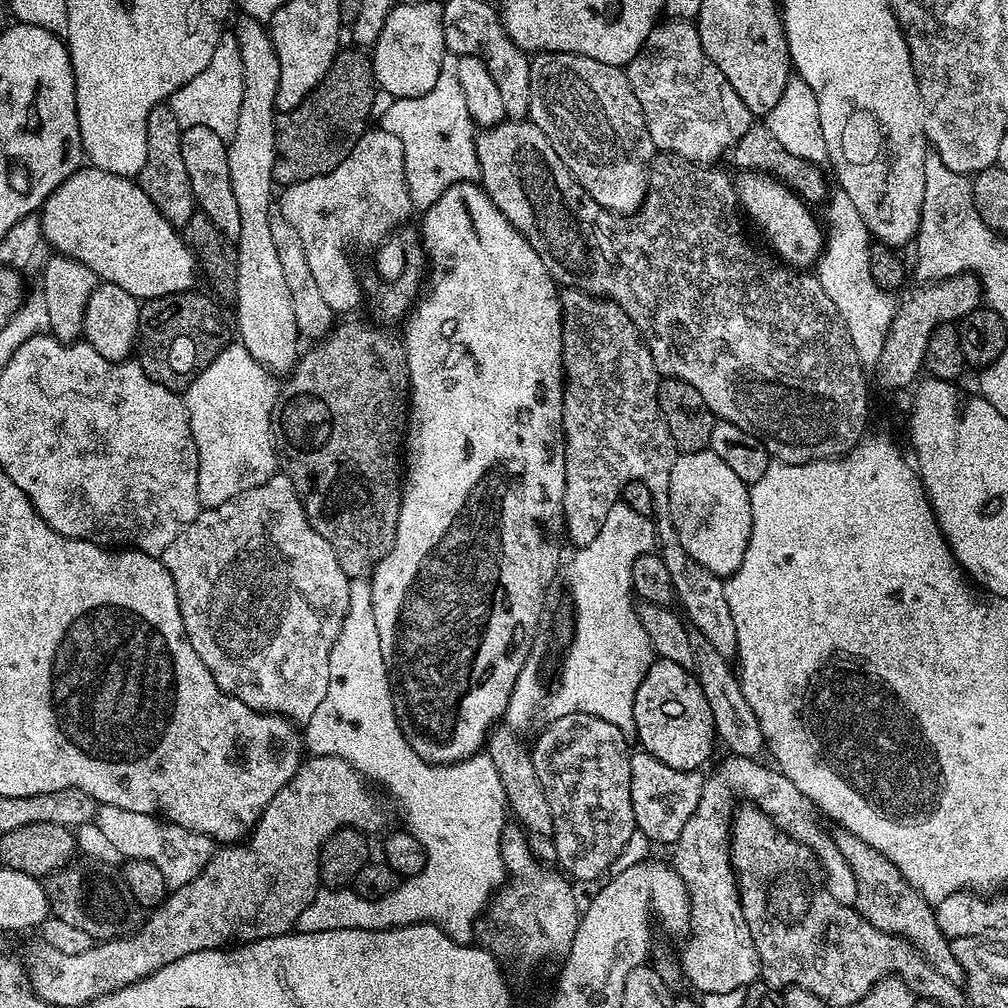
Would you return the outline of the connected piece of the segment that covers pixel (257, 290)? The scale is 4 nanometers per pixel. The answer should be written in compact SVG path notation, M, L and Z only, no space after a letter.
M241 15L234 35L242 58L244 89L240 95L238 126L232 139L227 141L230 186L234 186L234 198L242 217L242 234L234 242L238 250L238 290L236 328L240 331L239 343L250 350L252 357L273 374L291 373L301 355L302 337L294 322L294 309L290 303L290 289L278 263L278 250L270 235L270 222L274 218L269 211L274 208L274 158L276 157L276 91L280 67L278 54L272 45L267 27L253 16Z

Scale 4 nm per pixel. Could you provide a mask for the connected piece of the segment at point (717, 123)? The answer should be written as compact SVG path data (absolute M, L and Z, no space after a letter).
M668 18L657 23L654 30L646 38L642 50L634 54L634 58L626 65L628 81L634 90L634 98L638 98L638 106L642 106L642 114L646 118L646 126L650 130L650 138L660 152L672 152L695 164L715 165L731 153L732 147L750 130L754 122L752 111L738 98L734 86L710 62L706 50L702 50L702 38L698 34L695 23L688 18Z

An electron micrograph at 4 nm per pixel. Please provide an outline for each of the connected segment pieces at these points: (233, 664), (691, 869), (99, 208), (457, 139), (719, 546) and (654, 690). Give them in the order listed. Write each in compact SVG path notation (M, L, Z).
M277 474L262 482L262 486L254 486L254 490L246 490L222 502L222 506L203 509L194 518L194 522L187 524L178 534L178 538L174 538L170 546L166 546L162 559L166 570L170 570L174 578L174 586L178 594L178 610L182 614L182 626L186 638L194 654L202 658L206 670L210 670L214 682L218 682L221 690L246 702L246 706L259 712L285 716L297 726L307 724L310 714L314 714L322 698L326 698L326 686L330 686L330 650L338 638L338 630L342 626L350 602L348 590L350 578L344 573L342 566L338 566L338 558L330 542L326 542L326 538L322 538L322 534L318 534L318 530L310 526L302 502L298 498L298 490L294 490L294 482L290 482L290 478L286 475Z
M725 755L725 760L721 762L716 768L716 773L711 777L710 775L704 781L704 789L702 790L702 798L698 802L698 806L694 810L694 814L690 814L690 822L686 822L686 826L682 826L682 834L676 840L674 847L671 849L672 857L670 857L670 863L673 868L676 869L676 873L682 878L682 882L686 886L688 891L688 901L690 902L690 922L688 923L688 931L686 933L686 939L683 941L684 949L678 952L679 965L683 968L685 981L689 985L692 984L697 988L697 993L710 993L710 994L726 994L727 991L736 990L738 987L747 988L750 984L757 983L758 977L760 976L760 959L756 953L756 947L754 946L754 938L750 938L750 926L746 926L746 918L742 914L742 906L740 905L740 890L738 887L738 876L737 873L732 871L732 853L730 851L730 813L733 811L734 803L732 799L735 796L741 796L739 799L744 802L755 803L756 807L763 810L769 817L771 817L776 827L781 832L787 833L788 836L792 836L798 841L801 841L804 845L808 846L812 853L816 856L816 860L819 861L820 867L824 870L825 884L830 890L830 894L834 895L840 905L850 905L855 907L857 900L857 883L854 881L853 871L850 870L850 866L846 863L846 858L842 858L842 853L839 851L838 846L834 842L831 831L826 827L823 828L818 821L812 817L814 813L814 805L810 802L810 798L806 798L806 794L802 794L798 790L798 786L794 786L794 782L790 782L790 778L786 778L784 773L777 770L775 767L769 766L766 768L757 759L751 759L748 757L740 757L736 755Z
M81 166L74 174L70 174L70 178L66 178L66 182L62 182L62 186L58 186L52 191L50 198L46 198L44 207L40 209L38 215L43 239L46 241L46 244L52 247L52 250L55 250L61 256L69 256L86 266L90 266L90 270L94 270L96 277L103 281L103 283L122 286L122 290L126 290L126 294L135 296L141 302L153 300L159 296L169 296L175 292L191 292L197 287L198 261L190 247L189 241L184 239L183 235L178 231L177 225L171 224L158 210L158 206L154 202L150 202L150 198L146 198L146 190L142 190L135 179L119 176L118 174L110 174L101 168Z
M445 53L433 89L418 98L393 99L380 120L380 126L402 142L408 193L418 210L433 205L450 186L479 179L476 127L459 85L459 60L452 53Z
M710 450L683 453L682 458L678 458L674 462L674 470L670 470L670 514L674 522L674 530L678 530L678 538L682 542L682 546L686 546L686 554L690 554L690 558L694 558L694 562L706 566L706 570L710 570L715 576L721 578L732 576L734 570L738 570L738 566L742 566L746 556L746 546L750 542L750 530L752 529L748 489L749 485L744 484L742 478L738 478L738 474L734 474L734 470L730 470L730 466L726 466L726 462L722 462L722 458L718 458L718 454L714 454Z
M656 658L642 678L641 685L634 695L634 726L635 739L640 740L639 747L654 758L658 758L658 762L666 762L666 766L674 766L674 770L695 772L703 769L703 764L712 756L712 747L718 744L714 717L697 677L689 669L678 666L678 662L669 660Z

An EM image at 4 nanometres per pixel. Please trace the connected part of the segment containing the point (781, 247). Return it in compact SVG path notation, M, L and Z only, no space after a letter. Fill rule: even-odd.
M741 171L739 175L740 177L737 175L734 180L739 207L760 227L761 234L773 248L769 249L783 263L796 270L811 269L824 251L823 239L826 235L817 213L815 216L811 207L805 207L806 202L802 197L772 176L765 176L762 172L745 171Z

